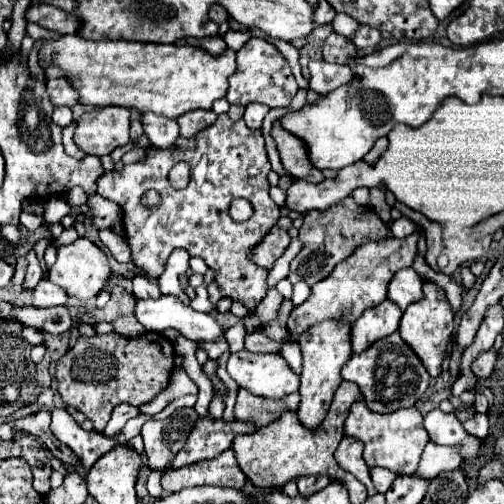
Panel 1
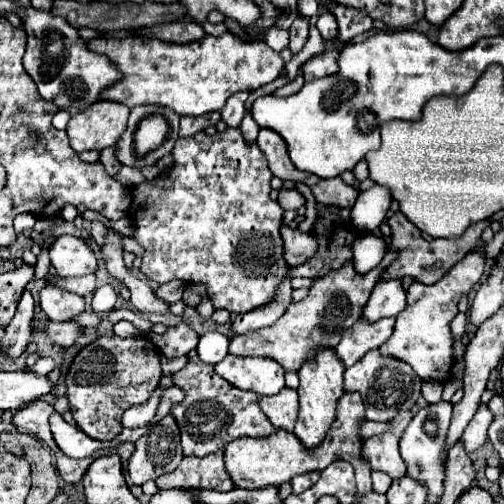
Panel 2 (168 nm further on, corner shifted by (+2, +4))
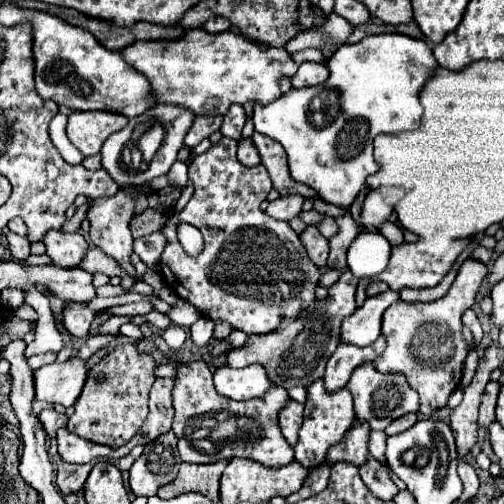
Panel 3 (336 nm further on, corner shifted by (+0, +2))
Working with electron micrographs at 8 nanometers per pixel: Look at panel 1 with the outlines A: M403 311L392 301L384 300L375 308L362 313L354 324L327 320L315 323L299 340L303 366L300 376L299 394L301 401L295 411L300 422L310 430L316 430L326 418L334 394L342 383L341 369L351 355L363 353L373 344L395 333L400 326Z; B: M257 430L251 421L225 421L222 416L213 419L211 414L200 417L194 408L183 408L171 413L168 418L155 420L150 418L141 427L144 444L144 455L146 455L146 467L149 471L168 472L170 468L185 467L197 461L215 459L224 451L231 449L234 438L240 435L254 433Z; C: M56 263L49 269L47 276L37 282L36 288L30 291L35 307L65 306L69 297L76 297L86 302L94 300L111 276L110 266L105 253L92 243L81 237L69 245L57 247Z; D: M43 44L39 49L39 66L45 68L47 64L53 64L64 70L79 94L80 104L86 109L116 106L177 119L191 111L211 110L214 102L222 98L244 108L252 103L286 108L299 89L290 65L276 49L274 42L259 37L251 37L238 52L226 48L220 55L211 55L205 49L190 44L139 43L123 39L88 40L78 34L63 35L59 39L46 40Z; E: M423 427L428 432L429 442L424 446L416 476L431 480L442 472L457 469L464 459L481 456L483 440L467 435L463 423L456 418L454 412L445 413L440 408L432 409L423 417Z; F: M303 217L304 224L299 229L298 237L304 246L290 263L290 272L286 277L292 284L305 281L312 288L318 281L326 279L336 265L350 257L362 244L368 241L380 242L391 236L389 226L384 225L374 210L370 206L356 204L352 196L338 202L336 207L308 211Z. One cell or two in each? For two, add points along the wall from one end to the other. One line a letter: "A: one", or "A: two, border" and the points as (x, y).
A: two, border (351, 326), (349, 336), (352, 354)
B: two, border (199, 416), (195, 420), (185, 444), (172, 458), (173, 467)
C: two, border (46, 276), (60, 286), (69, 296)
D: two, border (237, 52), (235, 59), (236, 70), (228, 78), (228, 88), (225, 97)
E: two, border (429, 442), (432, 441), (438, 445), (453, 445), (461, 451), (465, 458)
F: one

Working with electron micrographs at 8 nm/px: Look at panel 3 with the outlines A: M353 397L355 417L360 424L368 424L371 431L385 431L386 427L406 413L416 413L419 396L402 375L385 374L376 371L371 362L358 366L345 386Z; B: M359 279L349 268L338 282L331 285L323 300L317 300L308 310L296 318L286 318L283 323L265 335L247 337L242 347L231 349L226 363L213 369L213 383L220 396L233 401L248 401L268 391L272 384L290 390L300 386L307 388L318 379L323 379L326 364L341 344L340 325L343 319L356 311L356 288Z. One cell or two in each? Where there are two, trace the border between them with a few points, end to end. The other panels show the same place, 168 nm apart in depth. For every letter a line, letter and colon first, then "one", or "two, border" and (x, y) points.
A: one
B: two, border (224, 365), (243, 367), (252, 363), (259, 364), (272, 383)

